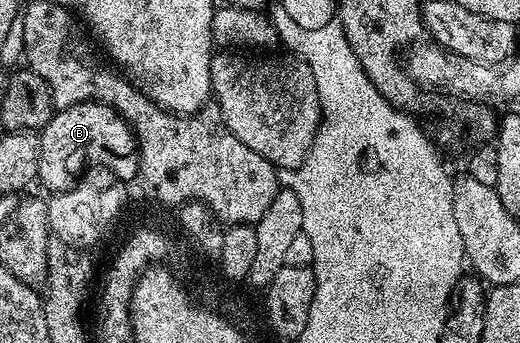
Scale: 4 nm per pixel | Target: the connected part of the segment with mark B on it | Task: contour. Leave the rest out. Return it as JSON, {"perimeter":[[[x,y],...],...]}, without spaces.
{"perimeter":[[[79,103],[61,107],[38,134],[38,179],[49,187],[49,192],[67,191],[69,187],[76,186],[83,176],[80,174],[87,167],[105,167],[108,171],[116,171],[115,178],[120,181],[135,180],[139,176],[140,148],[136,146],[136,134],[128,122],[105,103]]]}

